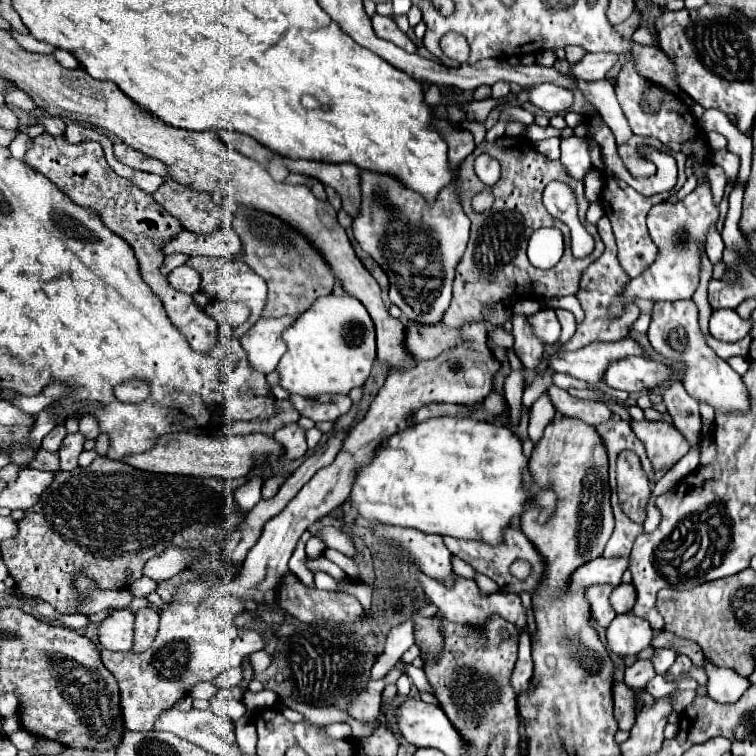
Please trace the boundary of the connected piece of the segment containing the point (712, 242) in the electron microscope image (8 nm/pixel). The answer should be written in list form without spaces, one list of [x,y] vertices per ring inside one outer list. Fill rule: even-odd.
[[[715,225],[711,226],[707,234],[706,254],[712,264],[717,264],[723,258],[724,243]]]

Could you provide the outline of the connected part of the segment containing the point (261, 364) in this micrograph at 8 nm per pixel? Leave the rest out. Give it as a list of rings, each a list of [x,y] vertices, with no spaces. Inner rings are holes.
[[[281,317],[281,319],[259,319],[243,337],[241,347],[247,353],[247,359],[253,369],[261,373],[275,371],[279,359],[287,351],[281,333],[285,327],[289,327],[295,321],[295,317]]]

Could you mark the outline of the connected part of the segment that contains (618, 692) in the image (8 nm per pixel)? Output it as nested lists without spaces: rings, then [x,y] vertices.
[[[625,683],[613,685],[613,703],[615,703],[615,719],[619,723],[619,729],[631,731],[631,727],[635,725],[637,703],[633,691]]]

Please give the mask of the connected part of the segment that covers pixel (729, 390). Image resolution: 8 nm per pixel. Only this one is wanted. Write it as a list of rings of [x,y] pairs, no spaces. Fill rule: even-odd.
[[[657,301],[653,305],[653,321],[647,331],[649,343],[665,359],[667,365],[677,365],[681,369],[681,383],[691,397],[697,401],[707,401],[719,411],[745,411],[749,409],[747,387],[721,357],[717,357],[705,343],[703,333],[697,323],[697,305],[687,301]]]

